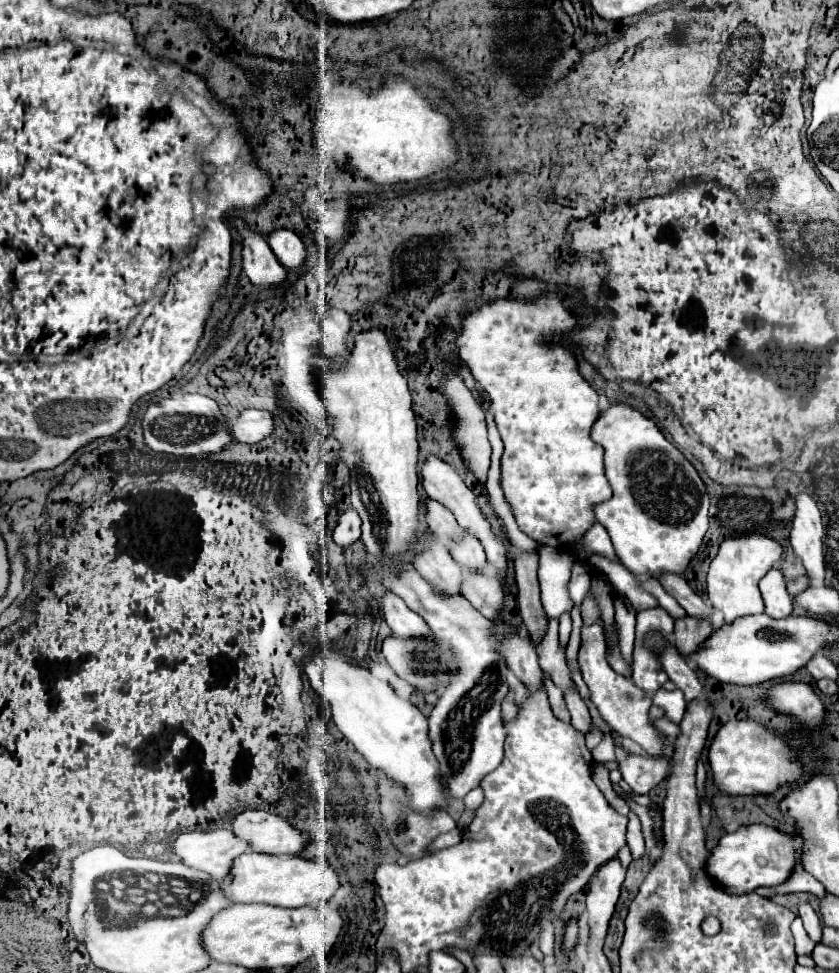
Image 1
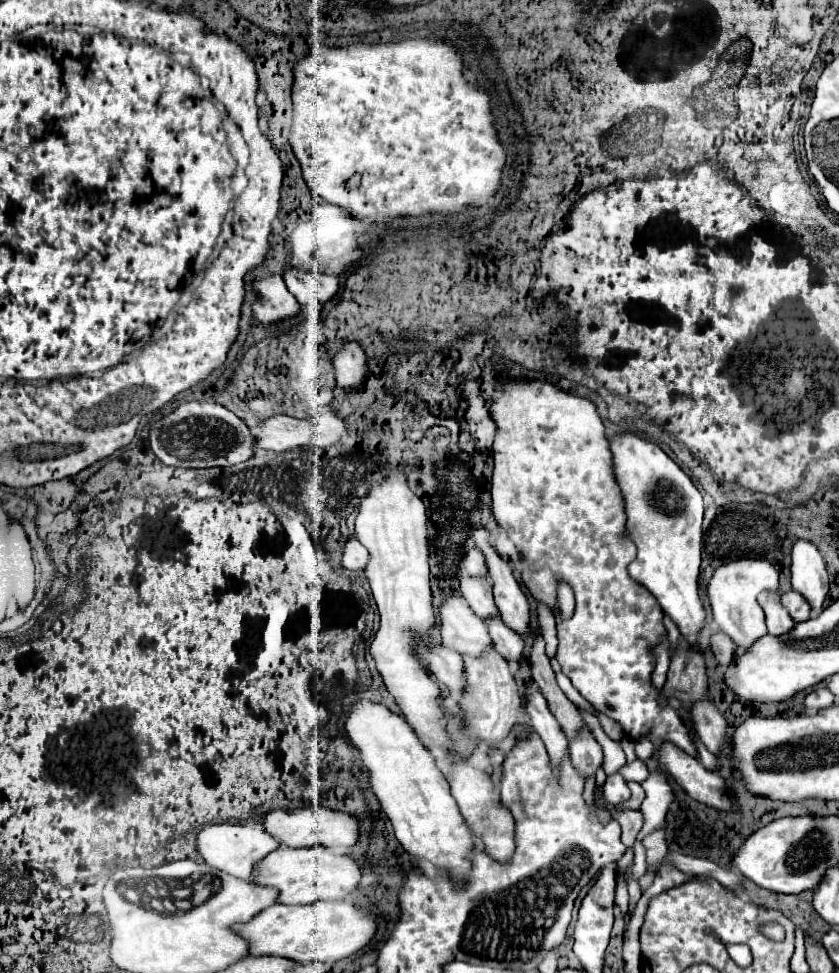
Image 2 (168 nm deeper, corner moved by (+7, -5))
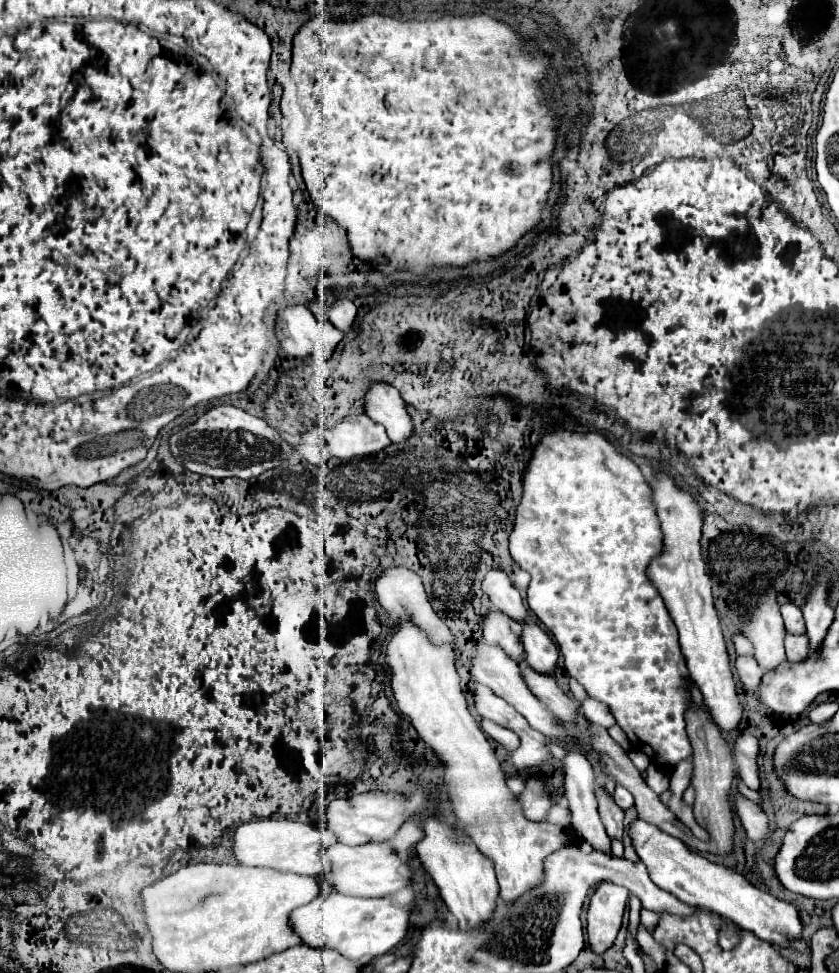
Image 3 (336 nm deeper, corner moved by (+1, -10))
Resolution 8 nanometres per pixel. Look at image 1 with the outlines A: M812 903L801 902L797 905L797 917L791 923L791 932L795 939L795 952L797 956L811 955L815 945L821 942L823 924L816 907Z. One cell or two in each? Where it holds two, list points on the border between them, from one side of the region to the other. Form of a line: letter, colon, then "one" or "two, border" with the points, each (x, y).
A: two, border (797, 916), (802, 922), (807, 935), (816, 944)

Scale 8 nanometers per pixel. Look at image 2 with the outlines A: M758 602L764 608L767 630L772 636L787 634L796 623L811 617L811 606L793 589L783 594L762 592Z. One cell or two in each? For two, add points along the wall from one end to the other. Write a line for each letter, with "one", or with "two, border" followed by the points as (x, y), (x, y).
A: two, border (780, 594), (778, 602), (796, 622)

